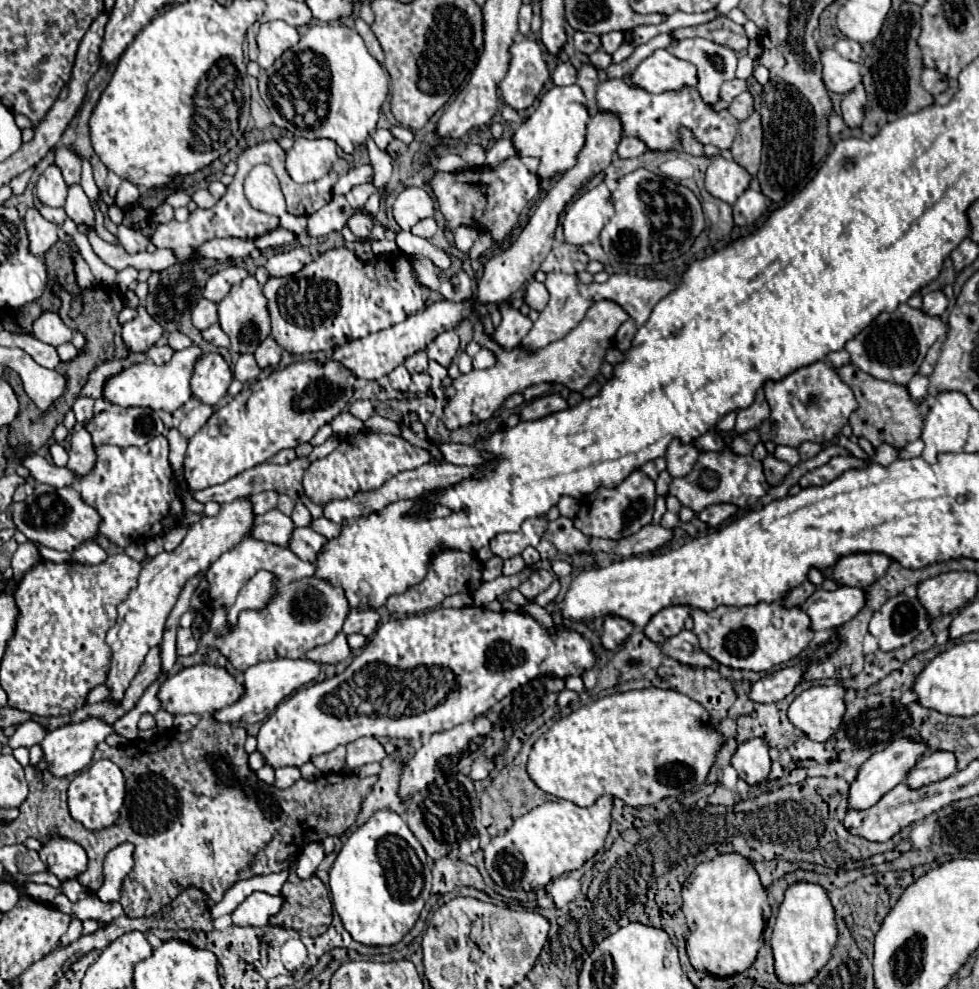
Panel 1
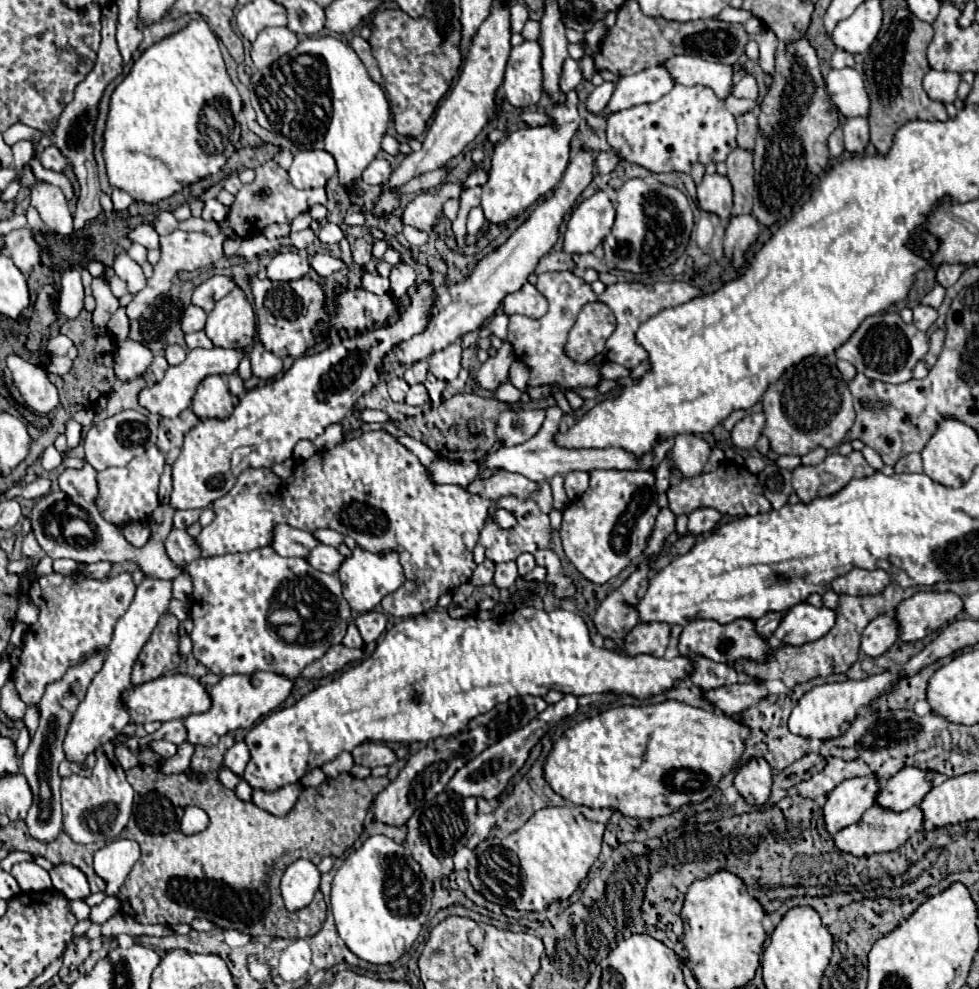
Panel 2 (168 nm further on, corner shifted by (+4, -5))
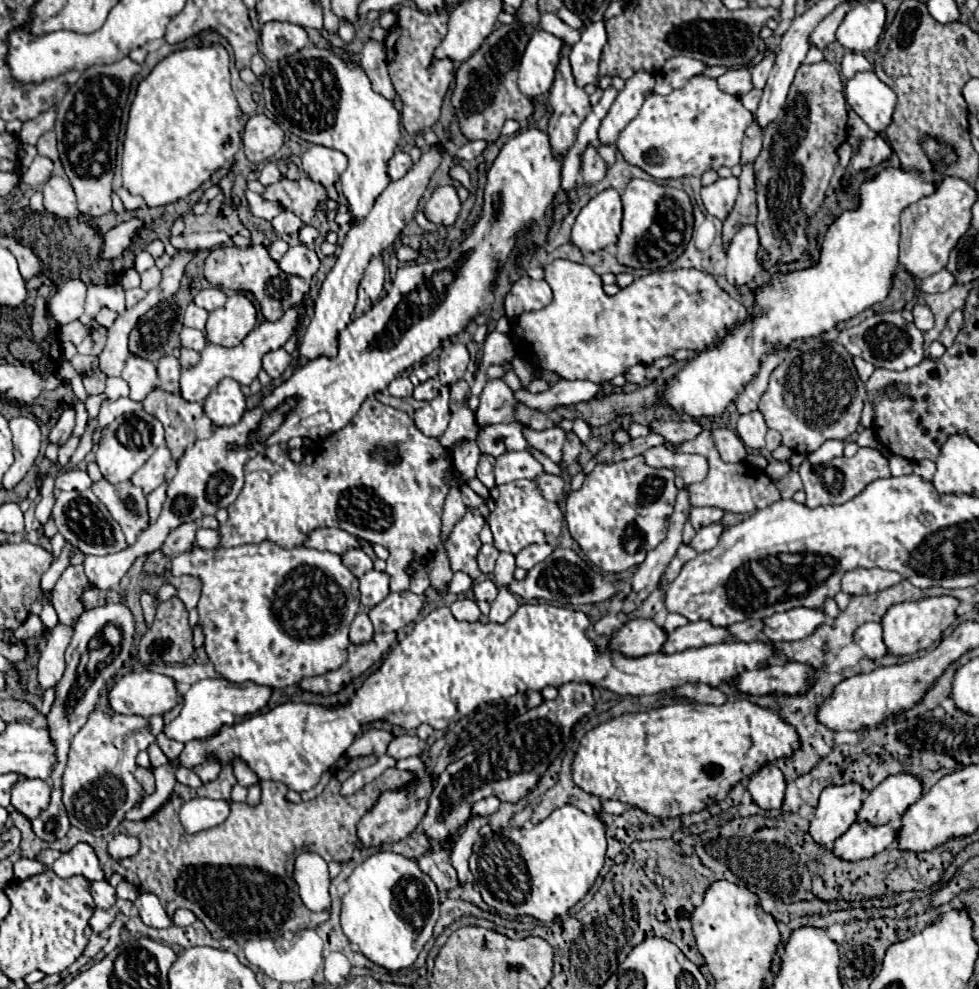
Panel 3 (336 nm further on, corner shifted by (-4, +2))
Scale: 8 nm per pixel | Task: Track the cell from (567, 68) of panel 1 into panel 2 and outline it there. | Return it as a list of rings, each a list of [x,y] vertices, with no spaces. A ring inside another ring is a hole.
[[[565,59],[563,63],[563,75],[561,75],[561,91],[573,91],[581,83],[581,67],[575,59]]]

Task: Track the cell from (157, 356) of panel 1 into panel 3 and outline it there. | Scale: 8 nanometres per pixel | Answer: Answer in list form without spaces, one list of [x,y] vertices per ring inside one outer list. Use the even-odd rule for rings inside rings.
[[[163,356],[157,362],[157,386],[177,394],[179,392],[179,372],[181,372],[181,364],[175,356]]]

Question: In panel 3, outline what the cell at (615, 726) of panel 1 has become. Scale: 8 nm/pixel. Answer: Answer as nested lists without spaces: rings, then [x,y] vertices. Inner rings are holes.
[[[727,700],[727,704],[721,704],[721,706],[713,706],[713,704],[699,704],[699,702],[683,702],[683,704],[669,704],[669,706],[661,706],[661,708],[653,708],[653,710],[647,710],[647,712],[635,712],[635,714],[621,714],[609,722],[603,722],[599,726],[595,726],[593,730],[589,730],[583,740],[579,742],[579,748],[575,752],[575,758],[573,758],[573,766],[571,766],[571,772],[573,772],[573,782],[585,790],[587,794],[593,794],[601,800],[605,798],[611,798],[611,800],[619,800],[619,802],[625,802],[629,806],[635,806],[635,808],[641,808],[643,812],[651,814],[651,816],[659,816],[659,818],[675,818],[675,816],[681,816],[681,814],[691,814],[691,812],[699,812],[719,800],[723,800],[727,796],[727,792],[743,778],[755,774],[763,764],[775,760],[775,758],[785,758],[785,756],[791,756],[791,752],[799,746],[799,738],[797,738],[797,732],[779,718],[779,714],[775,710],[769,710],[769,708],[761,708],[757,704],[751,704],[749,700]]]

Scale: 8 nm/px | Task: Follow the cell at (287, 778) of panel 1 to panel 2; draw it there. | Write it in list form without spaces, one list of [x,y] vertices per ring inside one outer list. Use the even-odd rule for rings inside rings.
[[[299,783],[287,785],[287,787],[279,789],[279,791],[275,791],[275,793],[253,791],[251,801],[253,801],[257,807],[261,807],[261,809],[273,813],[273,815],[283,817],[283,815],[287,815],[287,813],[295,807],[295,803],[297,803],[301,791],[303,791],[303,787],[301,787]]]

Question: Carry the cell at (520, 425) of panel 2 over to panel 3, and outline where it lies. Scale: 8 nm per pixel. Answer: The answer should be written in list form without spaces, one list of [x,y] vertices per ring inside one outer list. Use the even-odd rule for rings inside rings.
[[[507,422],[507,424],[491,424],[479,430],[477,446],[483,454],[499,456],[509,450],[527,450],[529,442],[525,442],[521,422]]]

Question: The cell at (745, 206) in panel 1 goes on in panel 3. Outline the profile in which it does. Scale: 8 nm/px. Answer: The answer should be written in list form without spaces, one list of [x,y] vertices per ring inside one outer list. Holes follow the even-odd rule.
[[[745,224],[727,248],[727,280],[735,286],[747,284],[759,272],[759,234],[755,224]]]

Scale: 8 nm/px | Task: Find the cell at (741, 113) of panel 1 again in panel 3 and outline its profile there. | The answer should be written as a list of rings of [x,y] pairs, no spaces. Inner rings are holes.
[[[753,120],[753,124],[745,130],[741,164],[755,162],[755,158],[757,158],[759,152],[761,152],[761,146],[763,146],[763,128],[757,124],[757,120]]]

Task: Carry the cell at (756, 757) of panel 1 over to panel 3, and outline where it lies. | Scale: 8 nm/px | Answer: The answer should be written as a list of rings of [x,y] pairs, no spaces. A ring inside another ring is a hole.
[[[765,764],[747,784],[747,790],[753,796],[753,802],[765,810],[781,808],[783,792],[785,792],[785,778],[781,770],[773,764]]]

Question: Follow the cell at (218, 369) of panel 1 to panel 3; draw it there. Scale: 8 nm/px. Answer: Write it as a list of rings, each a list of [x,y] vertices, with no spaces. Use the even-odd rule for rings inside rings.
[[[223,378],[203,402],[203,410],[213,420],[215,426],[237,424],[245,408],[247,408],[245,396],[239,388],[239,382],[235,382],[233,378]]]

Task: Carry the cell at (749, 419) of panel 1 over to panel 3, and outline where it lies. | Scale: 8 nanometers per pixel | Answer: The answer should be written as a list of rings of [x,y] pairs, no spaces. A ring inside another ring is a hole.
[[[753,410],[749,414],[743,414],[737,422],[737,434],[743,440],[747,448],[759,450],[765,448],[765,434],[767,434],[767,424],[765,418],[759,410]]]

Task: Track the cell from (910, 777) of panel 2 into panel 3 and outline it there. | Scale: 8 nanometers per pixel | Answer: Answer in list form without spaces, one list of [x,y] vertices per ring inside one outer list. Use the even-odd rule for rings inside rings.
[[[899,772],[885,778],[863,802],[859,810],[859,820],[871,824],[899,822],[911,804],[915,804],[923,794],[921,780],[909,772]]]

